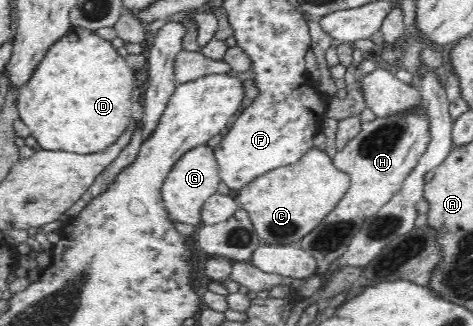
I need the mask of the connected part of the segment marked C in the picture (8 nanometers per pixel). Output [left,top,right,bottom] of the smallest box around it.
[235,146,349,244]

